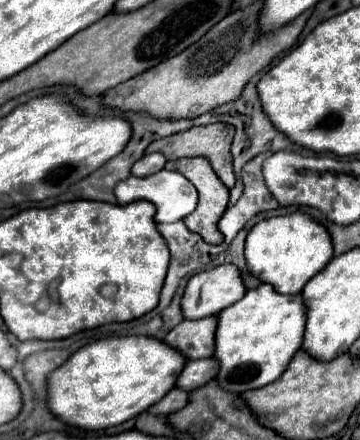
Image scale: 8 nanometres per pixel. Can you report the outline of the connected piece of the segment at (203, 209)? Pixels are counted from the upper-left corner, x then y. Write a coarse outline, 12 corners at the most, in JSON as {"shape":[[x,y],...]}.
{"shape":[[176,159],[180,171],[198,189],[198,205],[184,219],[190,231],[218,245],[216,223],[226,211],[228,189],[208,159]]}

